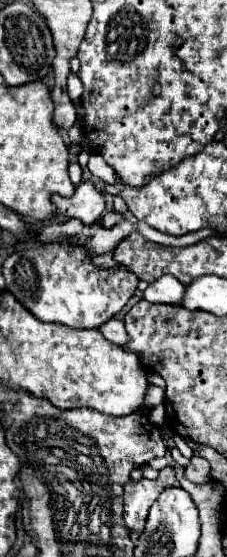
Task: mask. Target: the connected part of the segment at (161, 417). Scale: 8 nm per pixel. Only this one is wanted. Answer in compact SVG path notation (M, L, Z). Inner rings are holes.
M160 404L148 410L148 417L153 425L162 427L165 424L165 405Z

